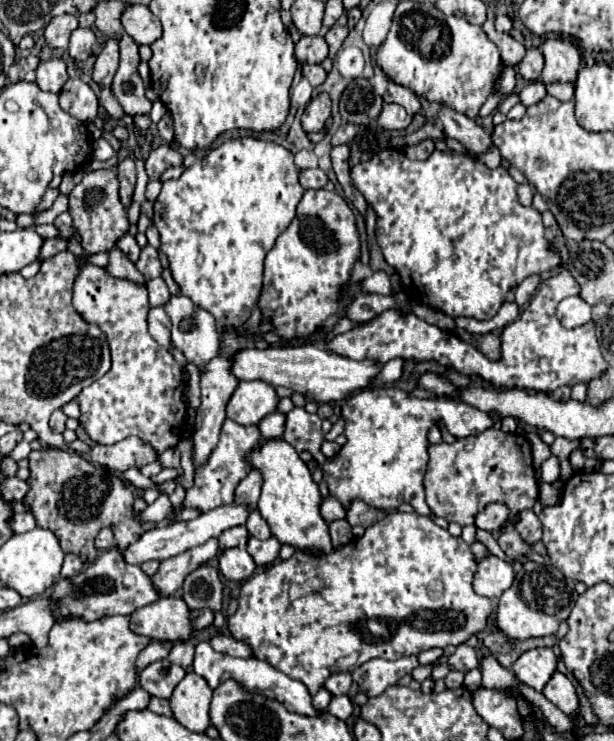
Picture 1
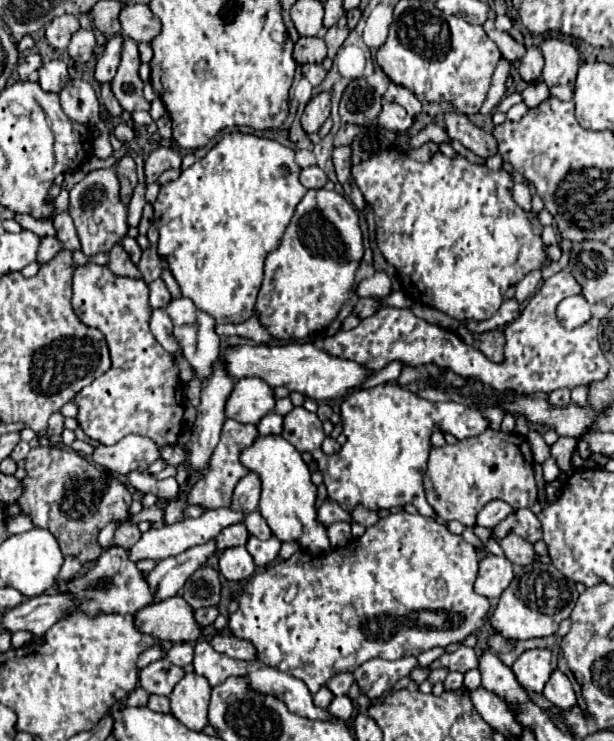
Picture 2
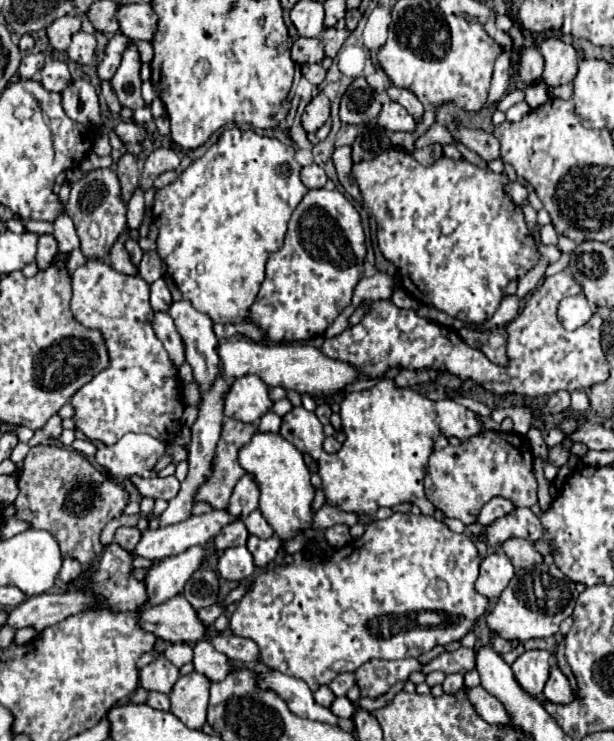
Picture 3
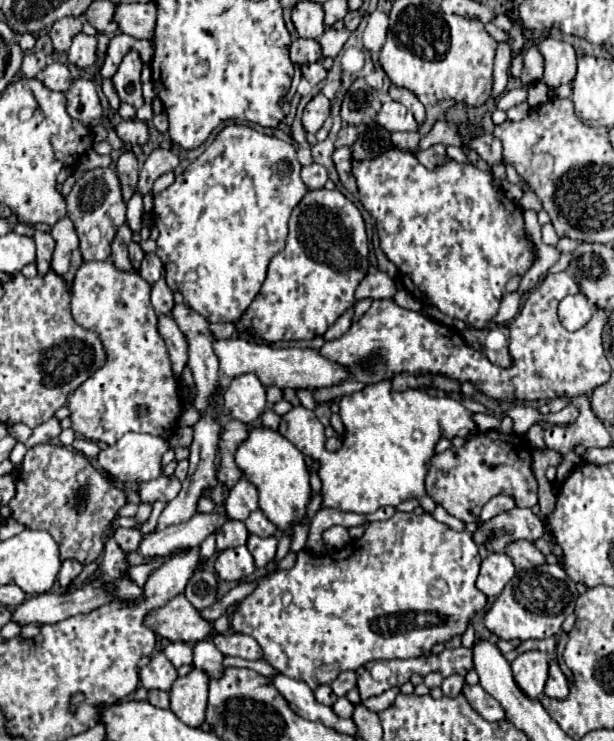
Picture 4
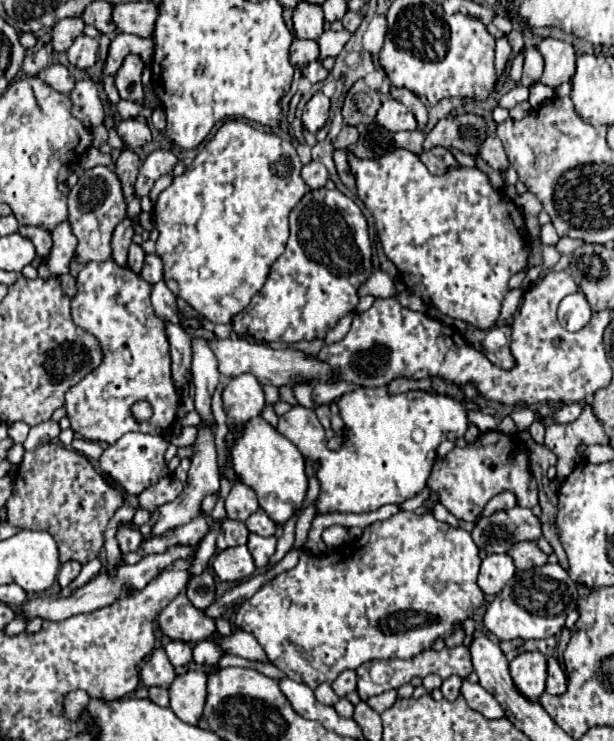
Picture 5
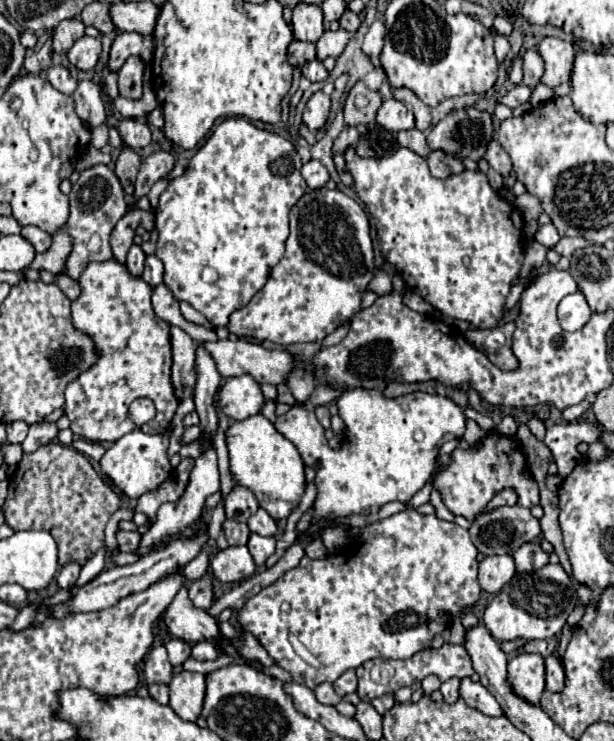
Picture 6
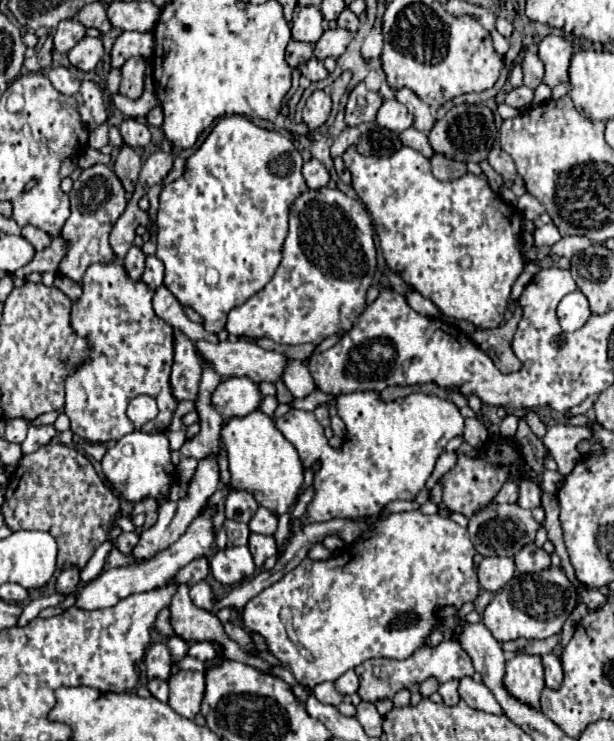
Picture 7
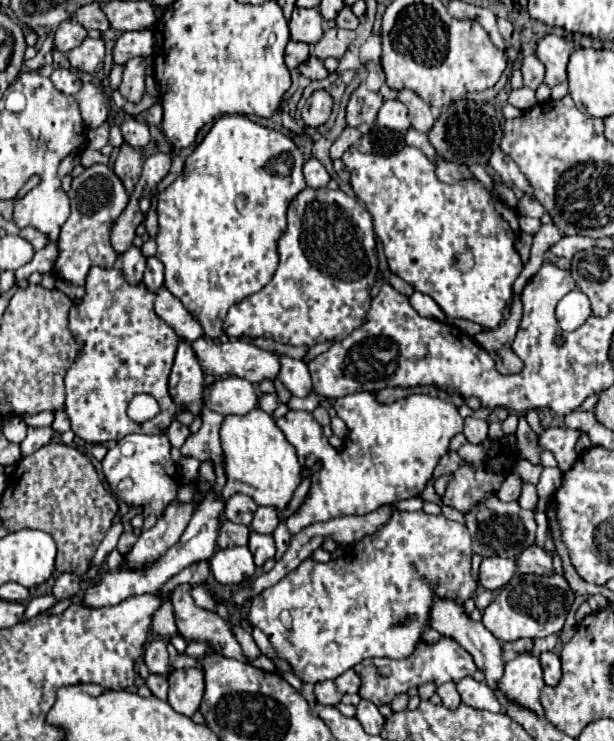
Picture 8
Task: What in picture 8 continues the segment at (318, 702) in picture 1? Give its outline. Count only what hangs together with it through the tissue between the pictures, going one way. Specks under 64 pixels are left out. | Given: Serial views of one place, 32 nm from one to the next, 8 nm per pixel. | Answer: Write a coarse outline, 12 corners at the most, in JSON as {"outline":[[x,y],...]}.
{"outline":[[334,680],[314,684],[320,704],[338,706],[342,694]]}

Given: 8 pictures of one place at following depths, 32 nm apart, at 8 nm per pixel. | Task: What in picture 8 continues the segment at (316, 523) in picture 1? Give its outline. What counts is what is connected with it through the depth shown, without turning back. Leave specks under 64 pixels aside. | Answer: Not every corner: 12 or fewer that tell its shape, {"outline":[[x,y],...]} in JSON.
{"outline":[[260,408],[226,416],[220,440],[228,482],[284,510],[302,466]]}

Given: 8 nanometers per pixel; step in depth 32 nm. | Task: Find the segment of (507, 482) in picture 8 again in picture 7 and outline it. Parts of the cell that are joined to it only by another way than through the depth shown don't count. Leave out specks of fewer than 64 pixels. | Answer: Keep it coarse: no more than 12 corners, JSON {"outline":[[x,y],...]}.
{"outline":[[508,480],[496,494],[496,502],[516,502],[518,484]]}

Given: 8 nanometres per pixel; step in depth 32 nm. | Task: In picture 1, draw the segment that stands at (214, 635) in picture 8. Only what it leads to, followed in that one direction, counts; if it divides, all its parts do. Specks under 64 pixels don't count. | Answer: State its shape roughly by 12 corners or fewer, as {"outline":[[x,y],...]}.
{"outline":[[160,598],[130,614],[132,630],[178,642],[196,634],[182,598]]}

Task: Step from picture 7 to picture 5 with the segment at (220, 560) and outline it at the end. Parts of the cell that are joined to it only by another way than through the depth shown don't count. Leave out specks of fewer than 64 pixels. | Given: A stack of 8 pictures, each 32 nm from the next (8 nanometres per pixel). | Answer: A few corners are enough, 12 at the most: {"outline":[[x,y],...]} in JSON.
{"outline":[[246,546],[218,552],[214,574],[224,582],[240,582],[256,566]]}

